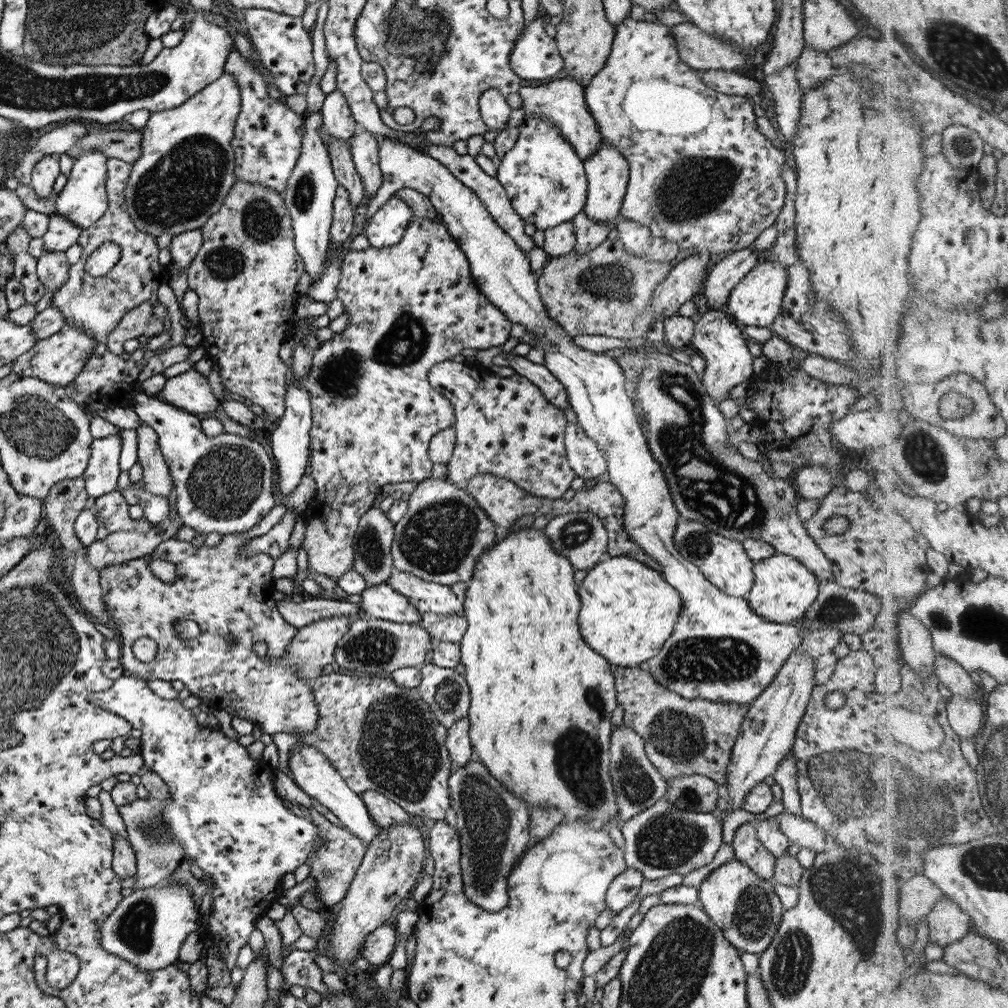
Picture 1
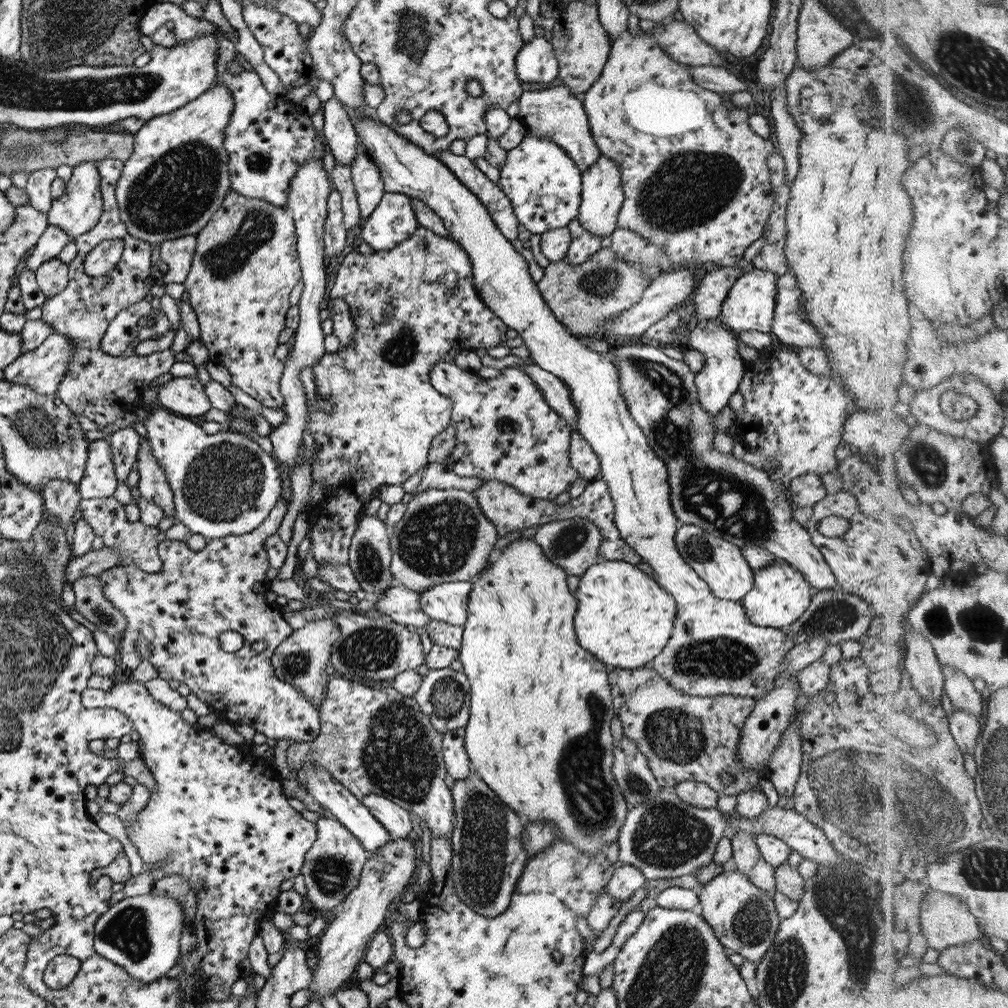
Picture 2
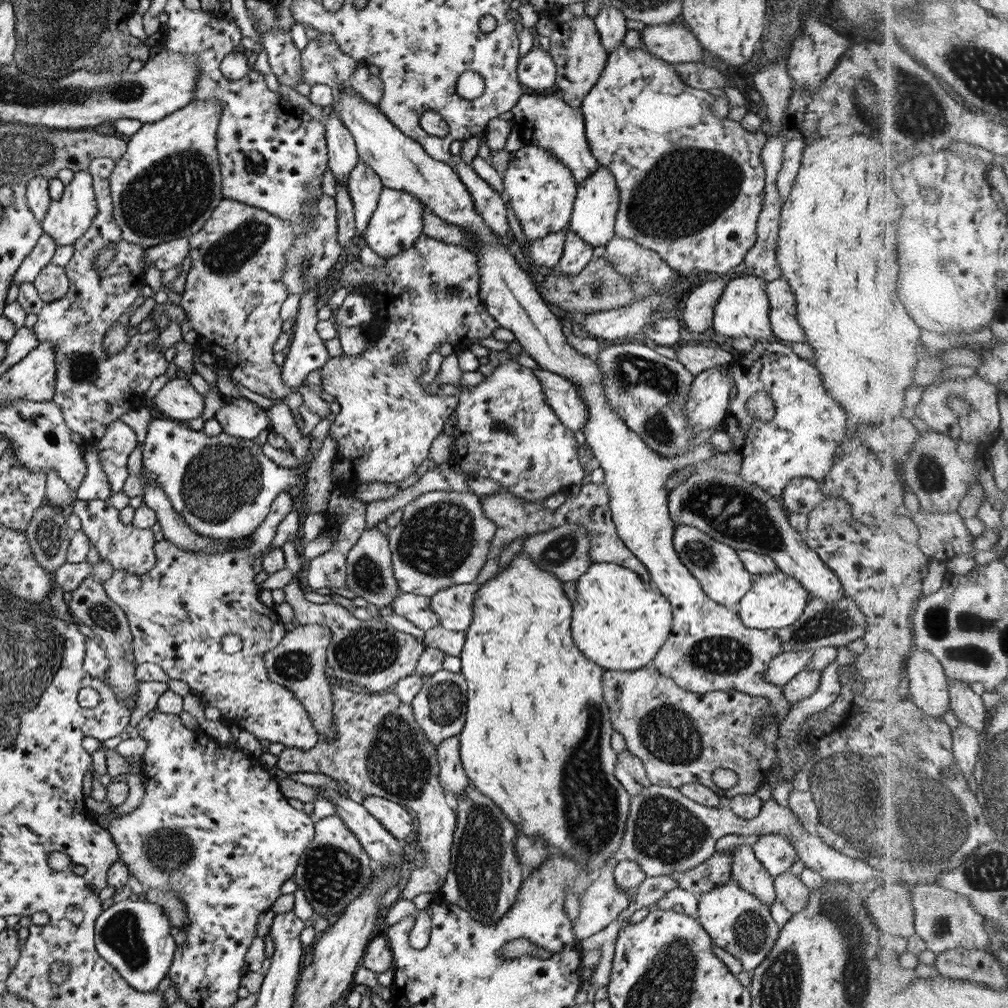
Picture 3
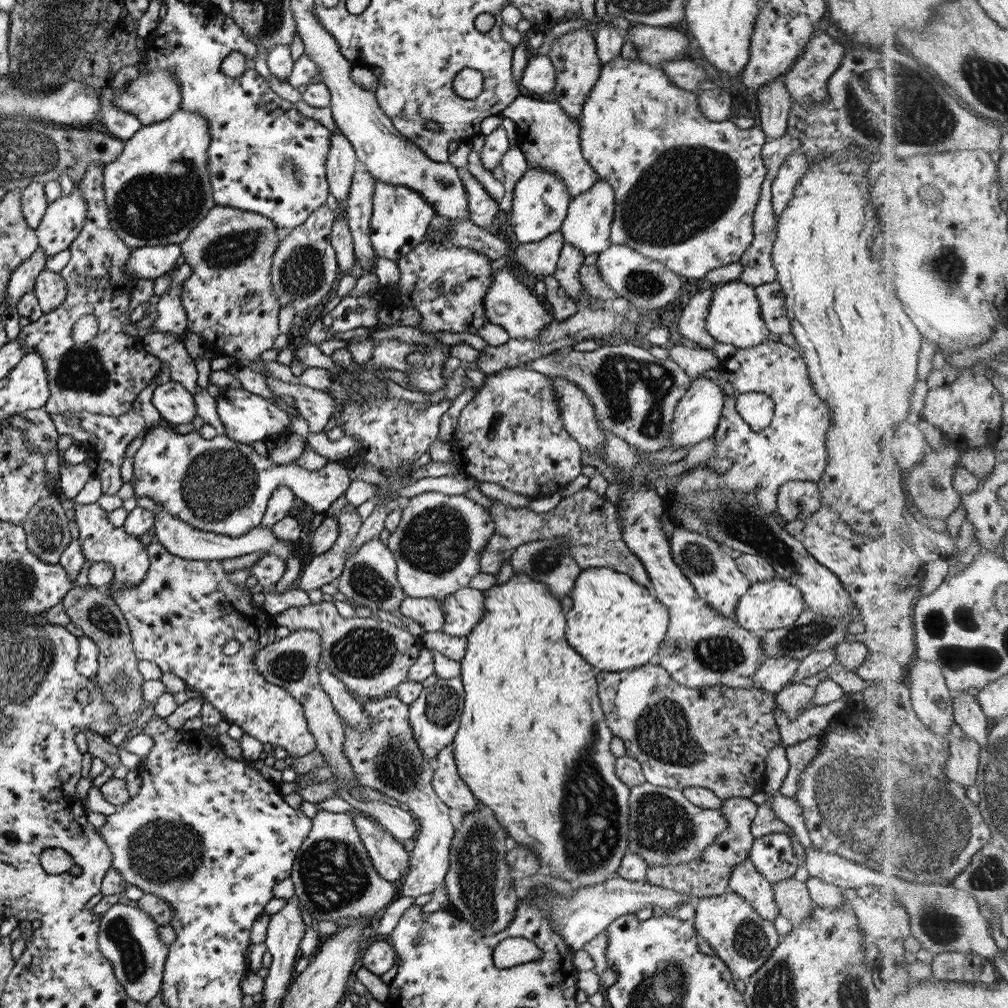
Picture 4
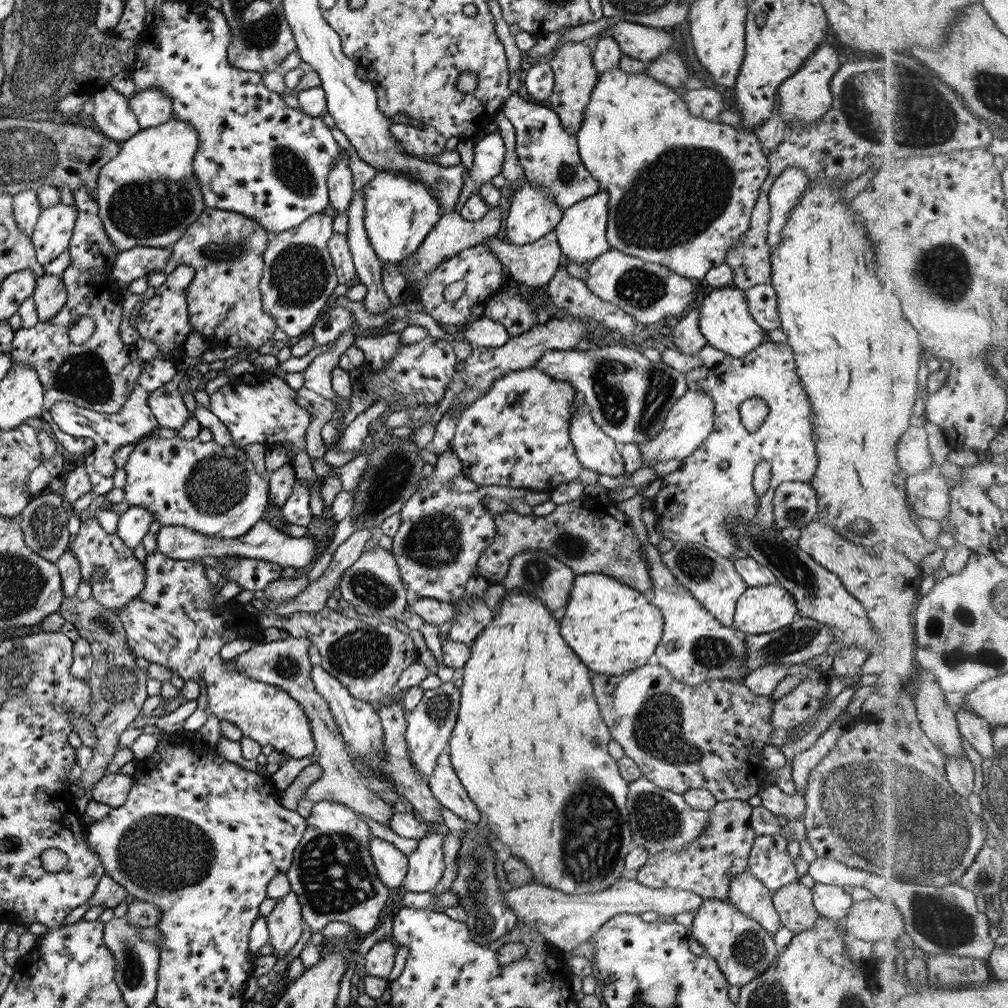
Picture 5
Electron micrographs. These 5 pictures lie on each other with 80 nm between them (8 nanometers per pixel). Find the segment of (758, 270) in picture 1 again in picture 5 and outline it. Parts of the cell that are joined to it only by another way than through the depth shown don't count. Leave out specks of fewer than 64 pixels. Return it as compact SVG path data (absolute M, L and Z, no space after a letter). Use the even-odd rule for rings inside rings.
M731 286L714 289L707 294L700 303L700 315L698 316L698 329L704 338L706 345L722 350L729 357L741 359L744 354L751 352L766 340L766 332L753 320L748 313L743 291Z

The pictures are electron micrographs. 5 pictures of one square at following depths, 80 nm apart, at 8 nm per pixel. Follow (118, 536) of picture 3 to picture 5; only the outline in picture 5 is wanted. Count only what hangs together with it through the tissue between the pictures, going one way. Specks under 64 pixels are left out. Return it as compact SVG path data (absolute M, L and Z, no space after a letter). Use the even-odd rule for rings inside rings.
M89 511L77 514L80 525L75 539L66 546L65 551L71 551L78 560L80 578L91 585L91 597L95 597L103 608L118 614L127 601L142 591L145 578L144 562L139 562L135 558L133 549L129 548L117 533L107 534L101 529L97 519L89 514ZM97 566L105 570L105 577L101 581L91 579L91 573Z

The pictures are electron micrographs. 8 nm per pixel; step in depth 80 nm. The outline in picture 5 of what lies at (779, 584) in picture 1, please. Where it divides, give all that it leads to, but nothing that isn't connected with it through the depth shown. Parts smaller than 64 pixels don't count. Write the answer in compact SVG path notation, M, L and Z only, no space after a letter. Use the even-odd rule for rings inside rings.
M775 584L747 587L734 606L730 628L746 635L785 629L797 616L793 595Z

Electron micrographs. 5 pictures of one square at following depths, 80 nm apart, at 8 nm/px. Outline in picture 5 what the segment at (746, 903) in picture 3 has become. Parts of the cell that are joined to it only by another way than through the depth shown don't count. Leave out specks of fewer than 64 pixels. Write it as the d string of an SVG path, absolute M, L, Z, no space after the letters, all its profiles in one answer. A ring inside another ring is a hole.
M703 899L694 914L690 928L691 937L704 948L725 975L728 986L742 987L756 974L763 972L779 951L773 937L745 913L737 912L728 899Z

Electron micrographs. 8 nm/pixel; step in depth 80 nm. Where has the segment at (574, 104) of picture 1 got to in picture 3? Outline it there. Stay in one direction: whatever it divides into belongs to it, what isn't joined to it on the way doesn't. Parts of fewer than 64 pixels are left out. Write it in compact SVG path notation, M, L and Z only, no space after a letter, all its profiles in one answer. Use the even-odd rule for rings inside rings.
M560 92L542 95L523 93L509 111L518 127L522 146L535 146L551 152L551 156L563 164L563 168L567 168L575 186L583 184L597 170L597 162L587 148L580 107L570 107L561 99Z

